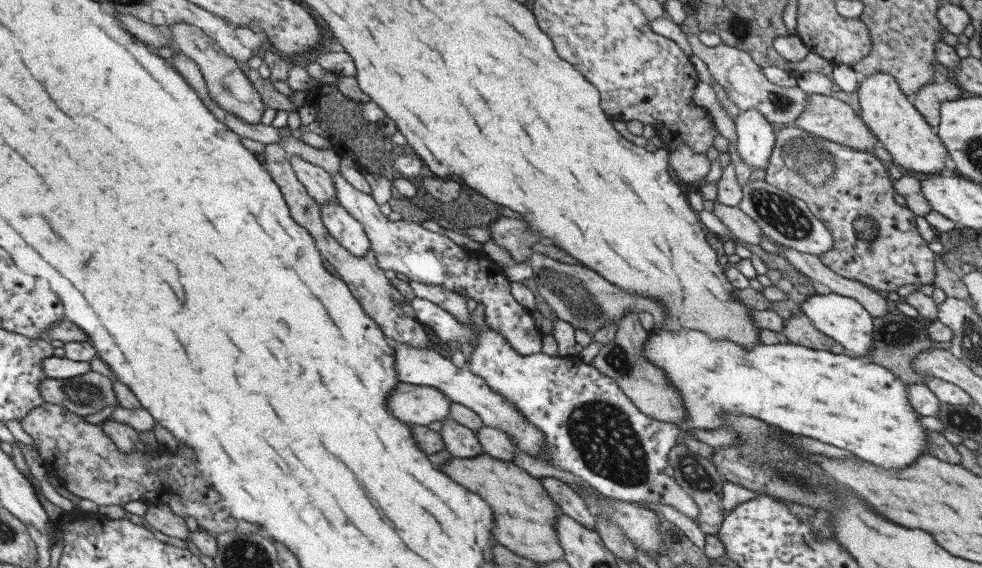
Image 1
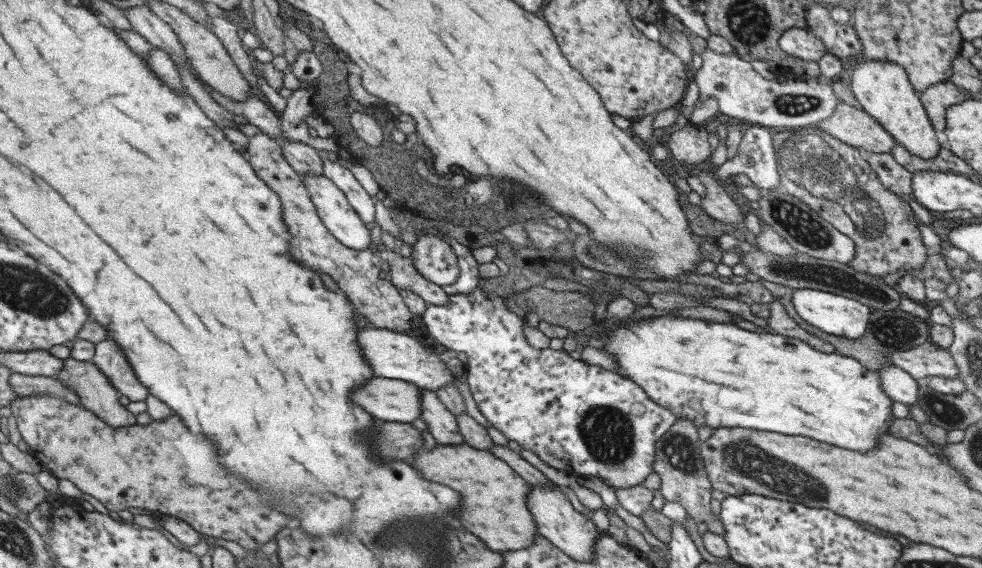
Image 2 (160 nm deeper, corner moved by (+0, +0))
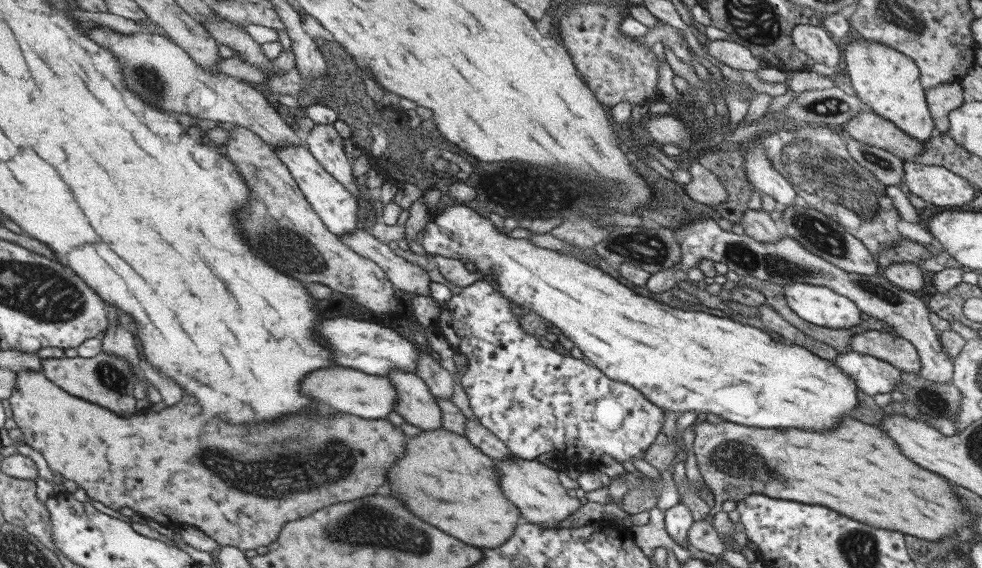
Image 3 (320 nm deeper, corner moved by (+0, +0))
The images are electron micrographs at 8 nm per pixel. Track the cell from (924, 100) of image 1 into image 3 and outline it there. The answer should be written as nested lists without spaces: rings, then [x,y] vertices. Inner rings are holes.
[[[959,82],[937,84],[924,93],[935,133],[946,134],[949,128],[947,115],[963,103],[962,88]]]

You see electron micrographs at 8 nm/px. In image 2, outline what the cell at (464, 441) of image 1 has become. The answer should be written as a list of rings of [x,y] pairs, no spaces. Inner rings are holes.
[[[419,389],[420,411],[419,418],[426,424],[426,430],[436,443],[456,445],[465,443],[456,425],[456,416],[451,414],[439,402],[436,392]]]

